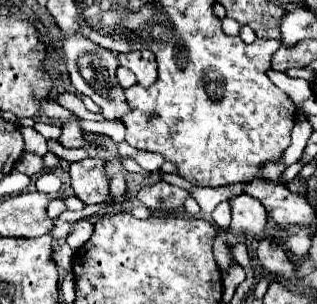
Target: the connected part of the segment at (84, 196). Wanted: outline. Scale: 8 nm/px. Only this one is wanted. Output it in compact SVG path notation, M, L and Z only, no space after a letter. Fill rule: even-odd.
M88 157L72 163L70 185L78 199L84 203L102 203L108 199L108 173L102 157Z

